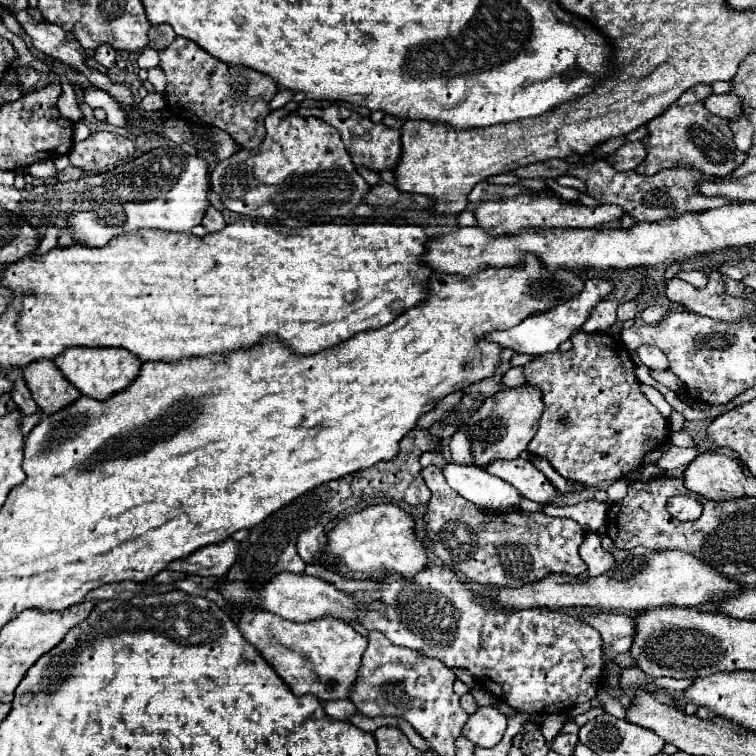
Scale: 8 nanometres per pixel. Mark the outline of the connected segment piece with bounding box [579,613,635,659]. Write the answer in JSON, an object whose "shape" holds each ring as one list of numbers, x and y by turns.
{"shape":[[597,613,597,615,581,615,583,623,595,627,603,637,605,659,613,659,617,653,629,651,633,639,635,639,635,621,627,615,615,615,615,613]]}

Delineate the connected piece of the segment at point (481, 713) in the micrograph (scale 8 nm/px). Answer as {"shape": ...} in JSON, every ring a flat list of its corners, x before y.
{"shape":[[479,707,463,727,463,737,467,737,475,747,493,747,501,741,507,729,507,717,497,711,497,707]]}

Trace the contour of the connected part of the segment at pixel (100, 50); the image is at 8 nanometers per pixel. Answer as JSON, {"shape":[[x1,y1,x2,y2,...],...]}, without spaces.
{"shape":[[99,45,95,49,95,61,107,69,113,69,115,67,115,59,117,59,117,51,109,45]]}

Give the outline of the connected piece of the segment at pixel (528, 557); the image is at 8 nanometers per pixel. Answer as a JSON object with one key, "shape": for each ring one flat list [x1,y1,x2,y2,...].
{"shape":[[435,465,423,468,423,479,431,491,425,513,425,531,437,559,453,559,447,567,463,573,467,581,517,587,547,577,549,573,581,575,587,571,577,549,585,539,585,531,567,517,547,517,521,509,505,513,489,513,477,509,465,497,457,495]]}

